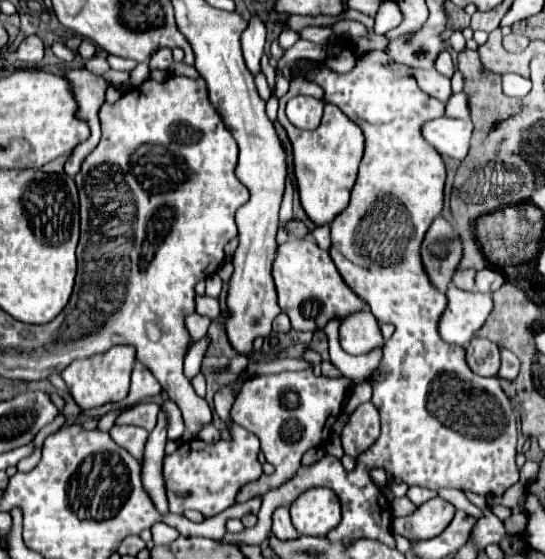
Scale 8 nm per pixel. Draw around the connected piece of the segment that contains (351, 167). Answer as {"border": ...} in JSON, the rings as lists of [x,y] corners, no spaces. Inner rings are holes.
{"border":[[[292,80],[290,90],[286,96],[280,98],[280,108],[278,108],[278,122],[284,126],[290,144],[292,144],[292,156],[294,156],[294,178],[300,194],[300,204],[306,212],[306,216],[316,224],[316,226],[326,226],[332,224],[332,220],[348,206],[350,202],[350,190],[356,180],[358,164],[364,152],[364,136],[362,130],[352,124],[340,108],[326,104],[322,122],[316,130],[300,130],[292,126],[284,114],[284,106],[290,98],[294,96],[314,96],[318,100],[324,98],[322,88],[318,88],[314,82],[304,82],[304,80]]]}

